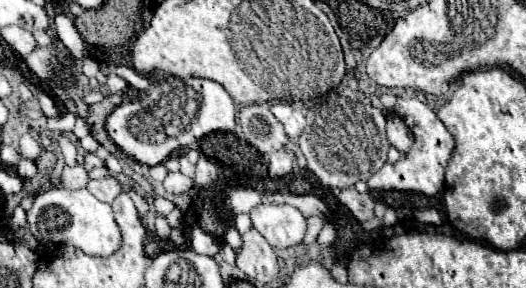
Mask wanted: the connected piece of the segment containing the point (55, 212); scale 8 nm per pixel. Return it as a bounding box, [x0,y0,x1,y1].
[26,189,120,257]

